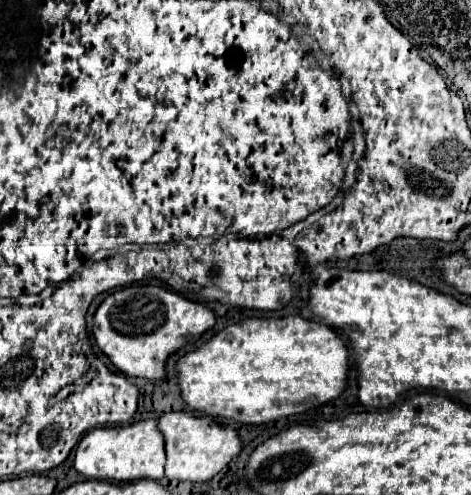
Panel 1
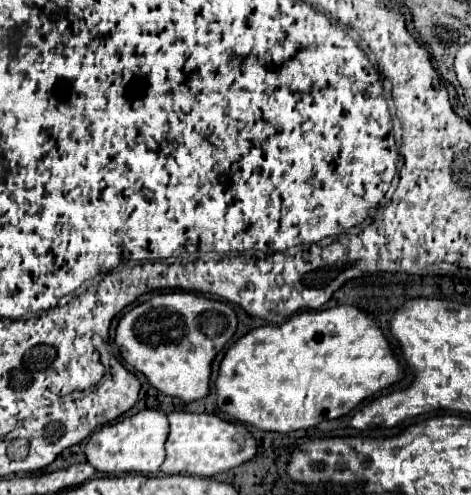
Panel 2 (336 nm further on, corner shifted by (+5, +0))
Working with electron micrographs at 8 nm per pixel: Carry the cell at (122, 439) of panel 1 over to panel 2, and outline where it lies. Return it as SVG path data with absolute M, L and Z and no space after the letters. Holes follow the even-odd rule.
M142 410L130 418L106 424L96 430L86 444L88 462L104 474L156 474L164 462L164 442L168 436L168 418L158 410Z

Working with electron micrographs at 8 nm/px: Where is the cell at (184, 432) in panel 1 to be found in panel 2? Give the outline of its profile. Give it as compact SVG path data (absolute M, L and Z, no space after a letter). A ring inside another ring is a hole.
M172 412L170 434L166 440L166 460L162 464L164 474L188 474L188 476L216 476L232 470L256 456L258 444L244 424L226 422L216 414L190 414Z

